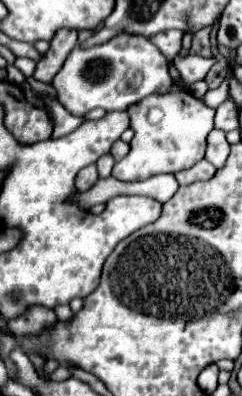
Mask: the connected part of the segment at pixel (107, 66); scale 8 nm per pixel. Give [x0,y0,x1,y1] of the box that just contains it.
[52,33,172,116]

